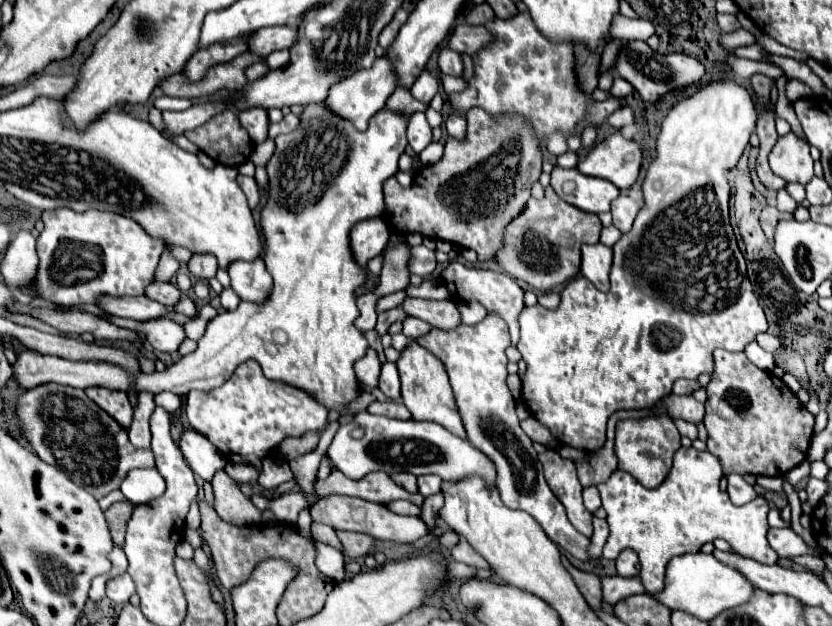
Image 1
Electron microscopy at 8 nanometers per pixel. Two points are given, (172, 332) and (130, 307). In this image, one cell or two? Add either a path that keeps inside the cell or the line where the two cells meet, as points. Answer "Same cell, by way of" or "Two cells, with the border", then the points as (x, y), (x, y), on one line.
Two cells, with the border (110, 314), (120, 318), (134, 319), (135, 321), (150, 321), (156, 318), (162, 318)

